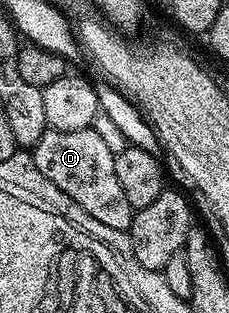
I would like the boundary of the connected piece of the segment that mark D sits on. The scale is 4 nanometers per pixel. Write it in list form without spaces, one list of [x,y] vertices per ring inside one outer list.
[[[90,127],[68,133],[47,129],[31,149],[31,161],[43,177],[63,190],[67,197],[71,197],[91,217],[123,233],[130,227],[133,210],[127,197],[123,197],[115,174],[114,157],[111,149],[104,144],[103,137]]]

